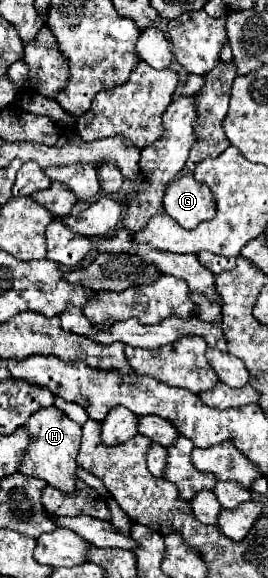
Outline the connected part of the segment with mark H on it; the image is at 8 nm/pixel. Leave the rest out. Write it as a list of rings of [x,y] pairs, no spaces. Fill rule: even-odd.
[[[46,408],[46,410],[38,410],[38,414],[34,414],[34,418],[30,418],[30,422],[26,422],[26,428],[30,430],[30,450],[26,450],[26,458],[22,460],[20,472],[46,480],[50,486],[72,494],[76,490],[76,457],[78,455],[82,427],[78,426],[74,420],[70,420],[62,410],[58,408]]]

